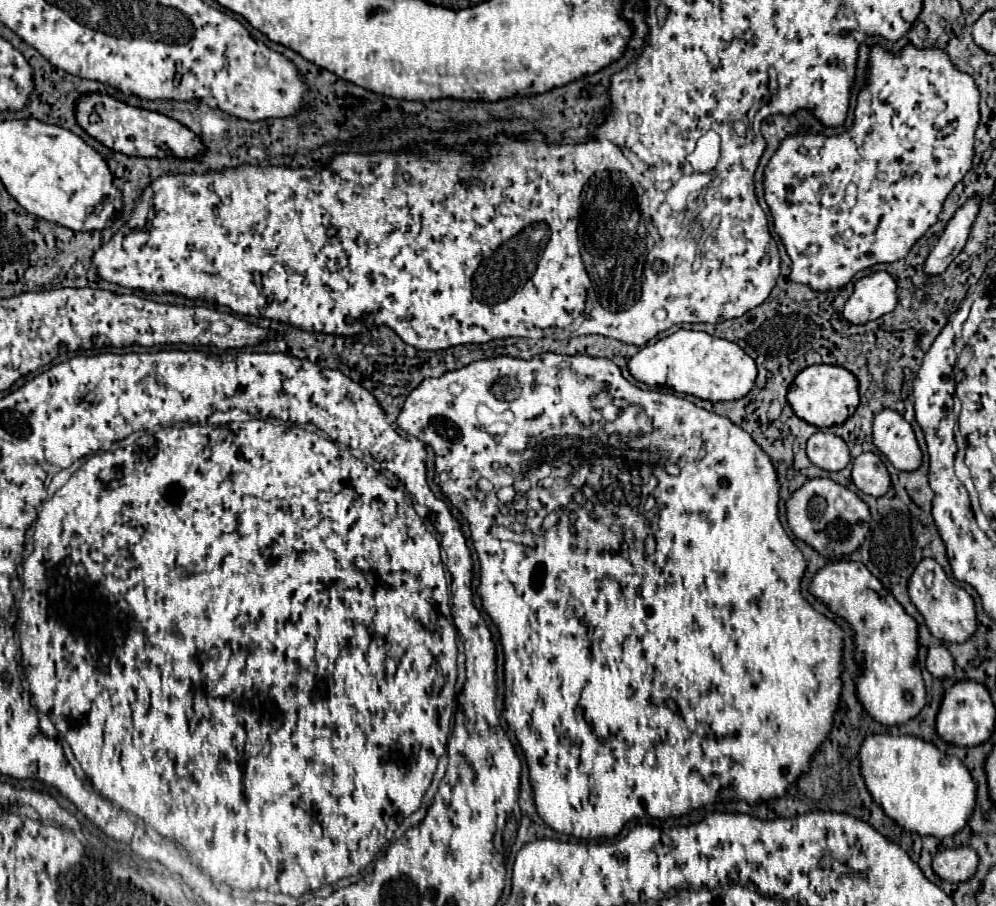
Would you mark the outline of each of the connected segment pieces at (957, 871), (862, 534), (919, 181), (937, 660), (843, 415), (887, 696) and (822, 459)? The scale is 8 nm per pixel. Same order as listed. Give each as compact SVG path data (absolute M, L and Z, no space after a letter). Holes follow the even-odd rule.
M958 846L934 856L932 868L944 882L964 882L978 870L978 854L970 846Z
M812 478L792 494L786 504L788 524L792 532L816 548L824 558L852 554L864 542L870 530L870 508L854 492L830 478Z
M874 46L872 48L872 58L870 58L868 78L870 78L868 86L858 96L858 104L856 104L856 112L854 112L854 126L848 132L826 138L822 134L812 134L808 130L798 130L798 136L790 136L790 138L782 140L780 148L776 150L776 154L772 156L772 160L768 162L768 166L764 170L764 178L766 178L764 180L766 204L772 208L774 232L782 238L782 242L786 246L786 252L792 258L790 278L800 282L800 284L808 284L808 286L812 286L812 288L816 288L820 292L844 288L856 272L860 272L864 268L870 268L874 264L902 260L910 252L914 242L920 236L924 236L924 232L938 220L938 214L942 212L942 204L944 204L946 196L952 192L952 188L972 168L974 132L976 132L978 120L980 120L980 112L978 112L980 94L978 94L978 88L976 88L972 76L958 72L944 50L916 50L912 46L906 46L898 56L894 56L890 52L884 52L882 46ZM848 182L856 184L856 188L858 188L858 200L856 200L856 206L852 210L840 212L840 210L836 210L836 204L842 202L842 198L846 194Z
M938 644L932 646L928 650L928 658L926 658L926 668L928 672L932 672L936 678L948 678L954 674L954 658L948 652L946 646Z
M816 364L802 370L788 390L788 402L798 418L818 428L830 428L846 422L858 408L858 380L842 366Z
M860 562L826 564L810 582L810 594L842 616L856 632L856 660L862 662L858 696L864 710L886 726L900 726L920 714L926 704L926 686L916 668L918 624L908 616L894 594Z
M818 430L816 434L812 434L808 438L806 452L810 462L826 472L842 470L850 462L850 452L846 442L832 432Z

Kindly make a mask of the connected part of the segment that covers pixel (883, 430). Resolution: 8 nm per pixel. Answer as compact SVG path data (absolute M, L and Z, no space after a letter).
M882 410L874 418L874 444L896 470L912 472L922 464L914 430L896 410Z

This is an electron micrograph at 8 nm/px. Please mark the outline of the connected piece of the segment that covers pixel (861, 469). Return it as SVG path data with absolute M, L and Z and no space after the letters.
M862 452L854 458L852 480L864 494L870 496L884 496L890 488L890 474L880 456L872 452Z

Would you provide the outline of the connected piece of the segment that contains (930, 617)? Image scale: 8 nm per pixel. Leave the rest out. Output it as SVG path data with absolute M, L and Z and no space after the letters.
M924 558L910 578L910 598L918 612L924 616L930 632L946 642L962 644L976 632L976 606L974 598L960 586L954 586L944 568L934 558Z

